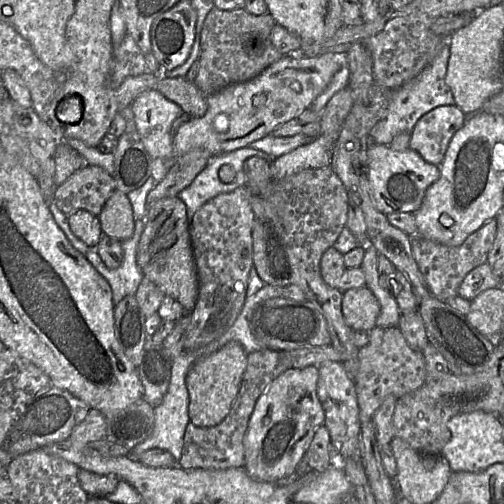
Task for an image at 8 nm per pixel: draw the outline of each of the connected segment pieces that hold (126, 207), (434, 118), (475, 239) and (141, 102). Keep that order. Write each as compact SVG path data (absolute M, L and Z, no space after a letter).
M114 189L103 206L98 219L102 234L118 241L129 239L134 233L135 220L129 198Z
M456 105L438 106L422 116L411 132L409 148L426 162L439 166L454 134L467 115Z
M494 218L469 235L459 246L448 246L426 239L418 234L412 235L412 253L431 294L442 301L457 296L459 286L466 275L487 261L496 233L497 226L496 219Z
M155 90L139 94L131 105L137 133L150 159L171 160L173 153L173 121L183 110Z

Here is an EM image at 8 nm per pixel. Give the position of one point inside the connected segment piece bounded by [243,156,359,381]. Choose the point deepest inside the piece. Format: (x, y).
(309, 209)

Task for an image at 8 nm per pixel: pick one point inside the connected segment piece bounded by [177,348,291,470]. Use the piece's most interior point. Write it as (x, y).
(220, 447)

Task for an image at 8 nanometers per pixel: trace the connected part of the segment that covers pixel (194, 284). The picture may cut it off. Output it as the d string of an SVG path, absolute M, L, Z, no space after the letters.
M178 196L160 199L148 207L136 259L144 277L155 283L165 295L178 301L186 313L194 309L198 299L198 275L186 205Z

